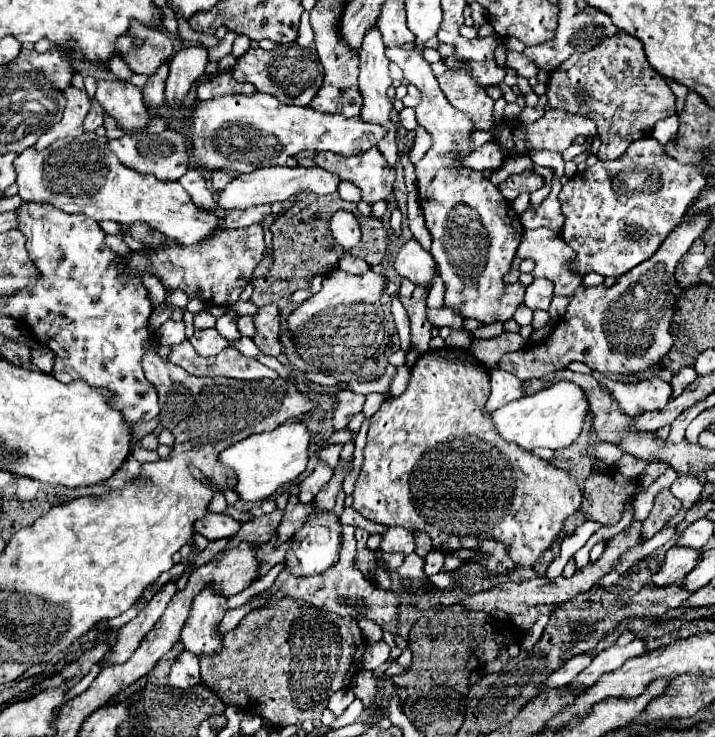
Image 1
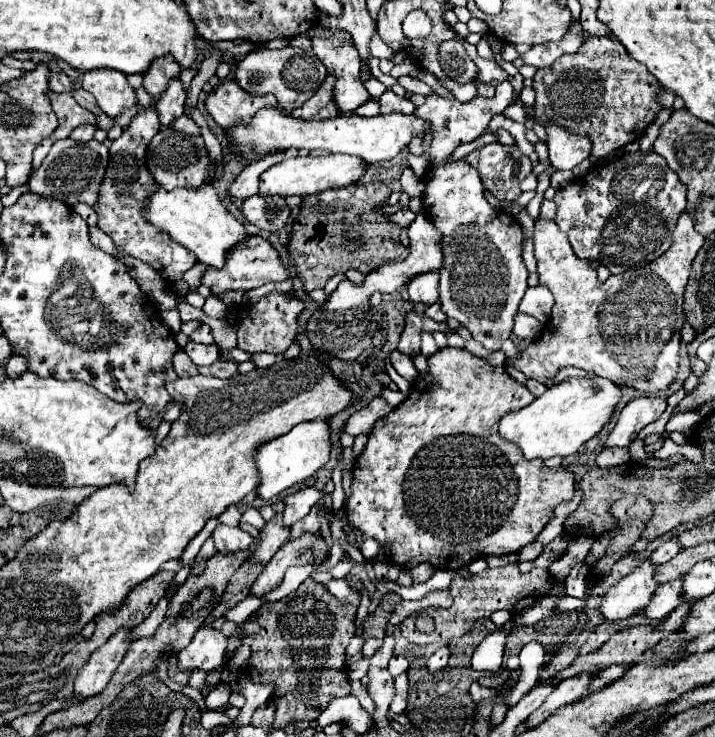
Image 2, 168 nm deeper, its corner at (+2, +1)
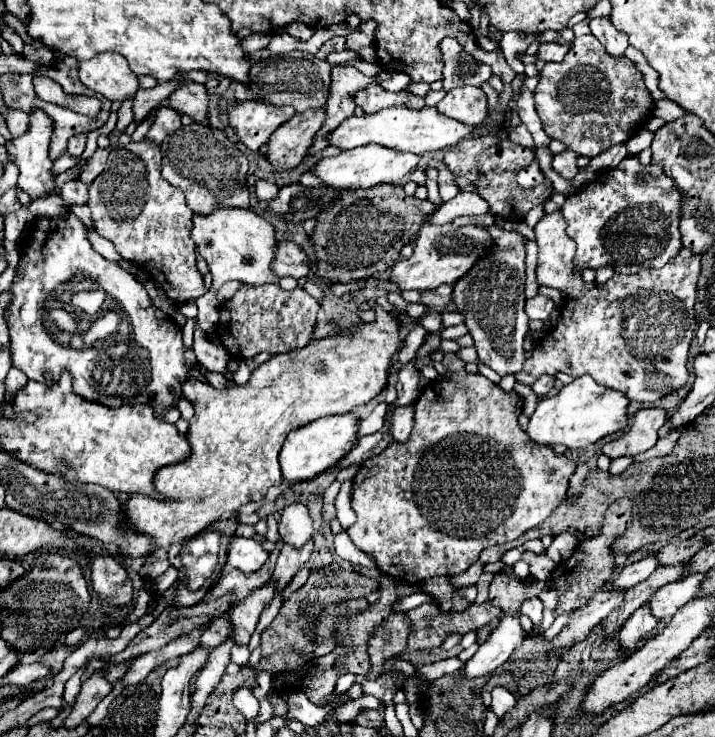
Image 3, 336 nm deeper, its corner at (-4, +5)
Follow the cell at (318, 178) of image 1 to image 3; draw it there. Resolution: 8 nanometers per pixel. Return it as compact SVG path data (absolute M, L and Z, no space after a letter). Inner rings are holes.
M364 145L342 151L336 157L322 157L308 171L320 177L322 183L332 189L368 189L378 183L400 183L400 179L408 175L416 167L416 163L418 155L414 153L398 153L382 145Z

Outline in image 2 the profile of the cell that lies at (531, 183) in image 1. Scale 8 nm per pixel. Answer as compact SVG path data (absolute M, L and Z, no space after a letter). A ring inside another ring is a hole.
M490 143L482 149L472 151L464 161L478 155L476 171L480 173L482 185L500 201L516 201L520 197L520 183L532 171L530 159L516 145Z

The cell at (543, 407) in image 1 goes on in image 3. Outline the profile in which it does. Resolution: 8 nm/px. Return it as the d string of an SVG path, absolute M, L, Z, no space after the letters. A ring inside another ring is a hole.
M582 375L570 385L564 385L556 395L546 397L538 403L534 415L530 417L526 433L536 445L566 445L568 449L588 447L598 439L626 427L628 403L630 399L624 393L606 389L604 385L598 385L590 375Z

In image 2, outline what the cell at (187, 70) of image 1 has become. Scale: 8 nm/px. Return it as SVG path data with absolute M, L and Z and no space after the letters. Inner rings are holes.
M176 79L172 81L172 85L168 85L168 93L164 93L164 97L160 97L160 101L156 103L160 129L168 129L174 123L174 119L178 119L184 113L184 101L186 93L182 89L182 81Z

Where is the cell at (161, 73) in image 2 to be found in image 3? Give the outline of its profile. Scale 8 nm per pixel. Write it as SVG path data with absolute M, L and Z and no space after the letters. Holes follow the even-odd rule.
M182 75L176 77L180 81L180 85L176 87L176 91L168 97L170 107L174 107L180 113L186 113L194 119L194 123L200 125L208 125L208 93L206 87L200 83L194 83L186 79L182 79Z

